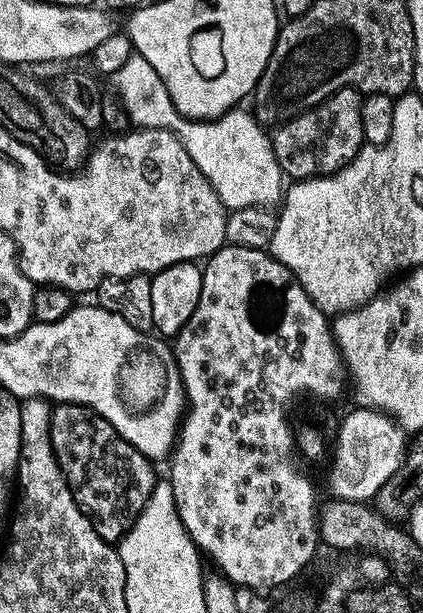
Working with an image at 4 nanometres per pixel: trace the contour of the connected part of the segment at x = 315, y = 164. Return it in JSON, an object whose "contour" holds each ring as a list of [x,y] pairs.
{"contour":[[[352,86],[338,90],[318,106],[275,125],[270,139],[274,158],[285,177],[292,176],[293,181],[298,181],[311,180],[313,176],[331,176],[338,169],[345,168],[365,145],[361,93]]]}

